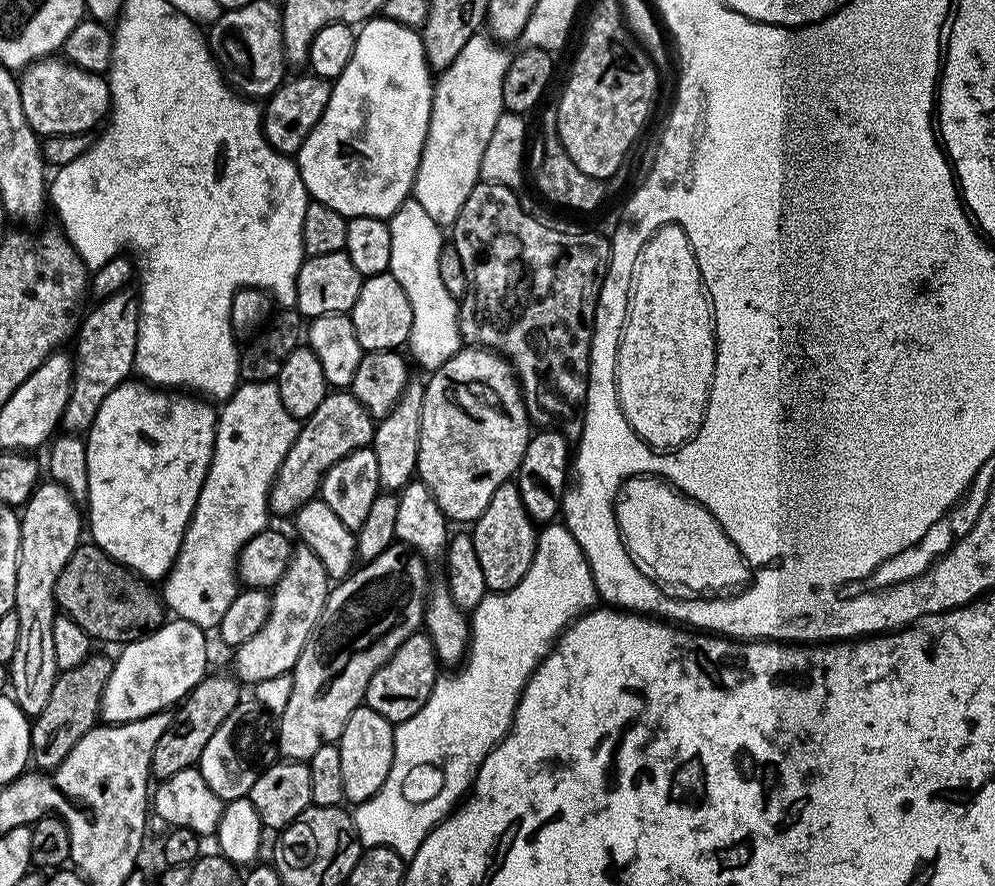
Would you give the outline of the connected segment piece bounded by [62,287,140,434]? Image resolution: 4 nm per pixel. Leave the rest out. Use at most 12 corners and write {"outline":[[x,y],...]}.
{"outline":[[139,295],[79,321],[62,421],[87,430],[136,366]]}

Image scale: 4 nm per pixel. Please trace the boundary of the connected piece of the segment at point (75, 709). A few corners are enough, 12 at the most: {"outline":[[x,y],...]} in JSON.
{"outline":[[114,660],[60,672],[31,721],[31,763],[54,770],[96,727]]}

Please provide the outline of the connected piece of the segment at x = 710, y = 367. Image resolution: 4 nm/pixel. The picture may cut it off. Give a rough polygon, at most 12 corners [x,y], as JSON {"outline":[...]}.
{"outline":[[632,300],[622,418],[654,444],[700,429],[716,365],[712,306]]}

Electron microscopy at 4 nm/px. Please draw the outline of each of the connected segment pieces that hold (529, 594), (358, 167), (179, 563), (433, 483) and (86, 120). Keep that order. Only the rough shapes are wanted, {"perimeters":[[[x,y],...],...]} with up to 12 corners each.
{"perimeters":[[[582,546],[470,612],[453,676],[394,728],[364,848],[412,860],[503,740],[560,633],[597,607]],[[359,25],[294,157],[349,218],[409,199],[434,72],[417,29]],[[278,386],[223,401],[206,482],[162,581],[175,619],[219,629],[242,546],[301,421]],[[461,347],[424,384],[416,476],[475,522],[530,421],[511,364]],[[63,58],[19,73],[41,138],[92,132],[107,79]]]}

